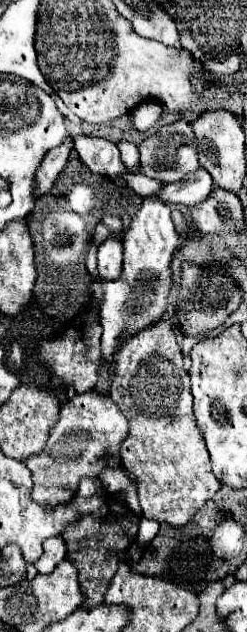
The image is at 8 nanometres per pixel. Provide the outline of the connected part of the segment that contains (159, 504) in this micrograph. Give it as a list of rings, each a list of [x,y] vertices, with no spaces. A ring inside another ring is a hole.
[[[169,309],[157,323],[131,335],[121,345],[121,349],[115,353],[115,377],[109,397],[115,401],[115,405],[119,405],[121,413],[129,421],[129,435],[121,443],[121,465],[137,481],[143,517],[167,521],[173,527],[183,527],[205,505],[205,501],[209,501],[221,489],[221,483],[213,475],[205,439],[193,417],[193,395],[189,389],[189,375],[183,369],[183,353],[179,349],[173,325],[175,319]]]

